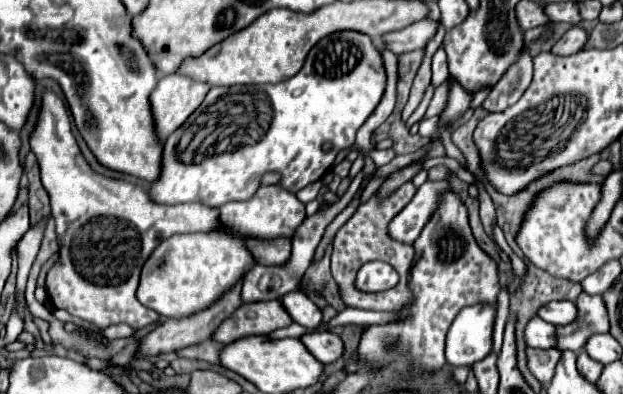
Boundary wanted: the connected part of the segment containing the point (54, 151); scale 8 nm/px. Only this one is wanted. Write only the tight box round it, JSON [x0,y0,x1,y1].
[29,90,219,330]

